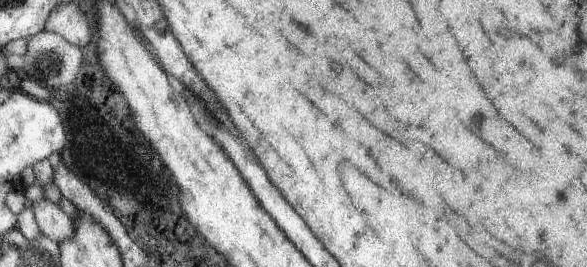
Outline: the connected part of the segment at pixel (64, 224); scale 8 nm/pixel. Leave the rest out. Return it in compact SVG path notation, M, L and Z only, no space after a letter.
M45 197L32 202L31 212L40 232L55 244L73 234L74 226L71 218Z

